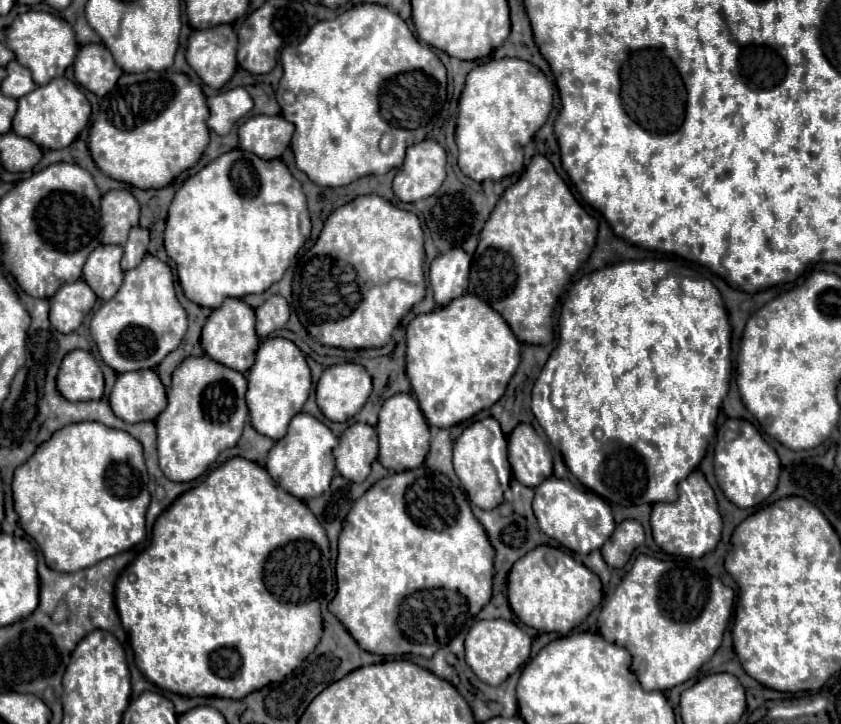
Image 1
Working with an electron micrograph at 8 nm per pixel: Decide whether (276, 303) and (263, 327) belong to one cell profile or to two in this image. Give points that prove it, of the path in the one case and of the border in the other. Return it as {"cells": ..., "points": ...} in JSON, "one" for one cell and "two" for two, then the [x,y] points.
{"cells":"one","points":[[270,308]]}

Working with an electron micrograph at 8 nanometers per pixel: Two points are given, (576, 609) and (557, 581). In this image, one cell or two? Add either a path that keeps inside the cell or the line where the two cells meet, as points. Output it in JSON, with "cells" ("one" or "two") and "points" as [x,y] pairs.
{"cells":"one","points":[[571,598],[563,594]]}

